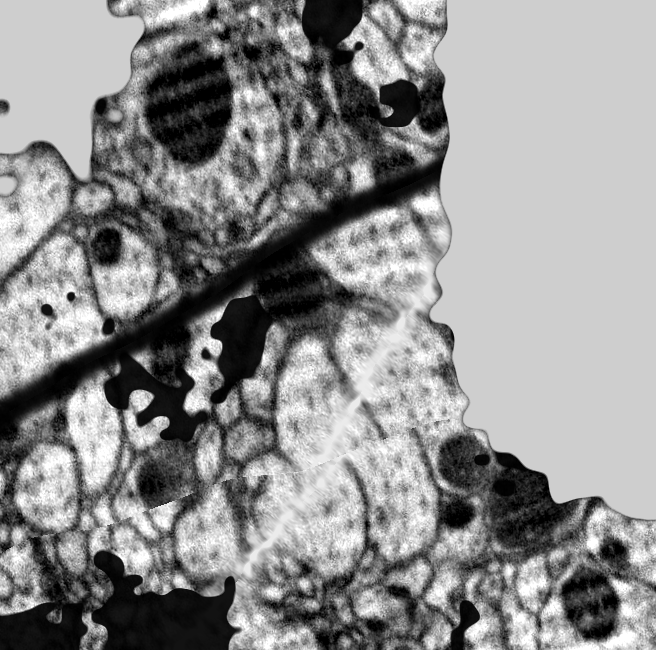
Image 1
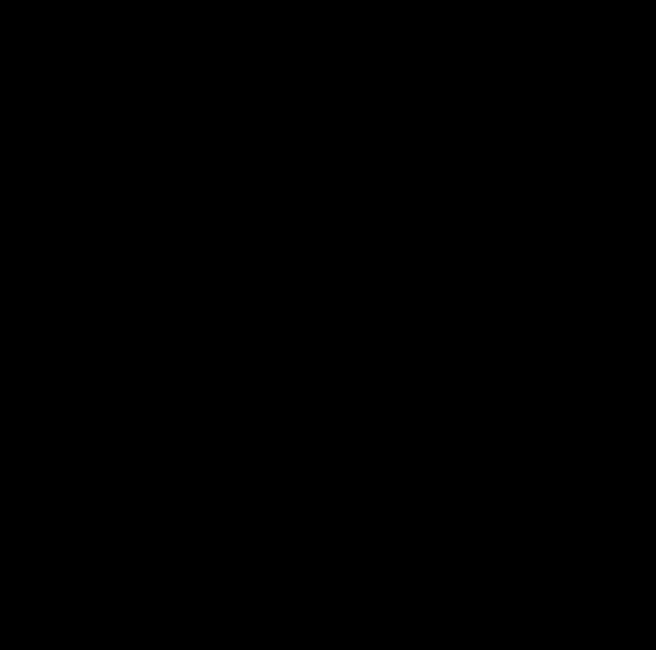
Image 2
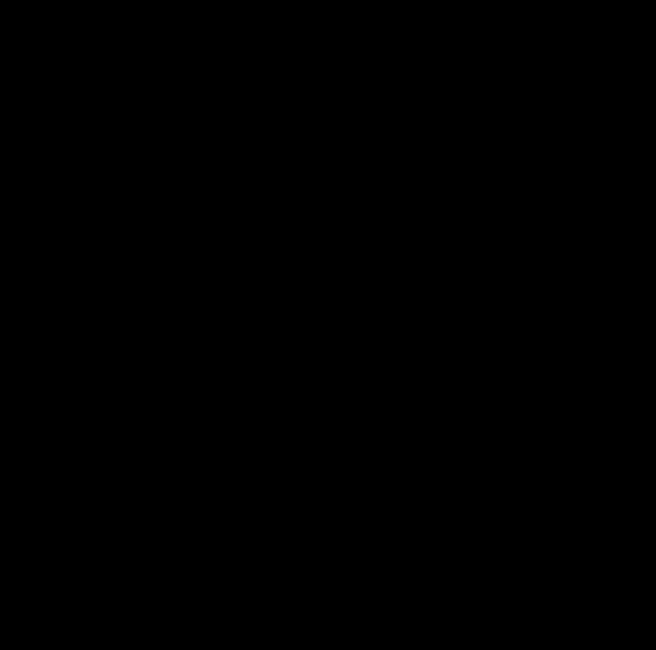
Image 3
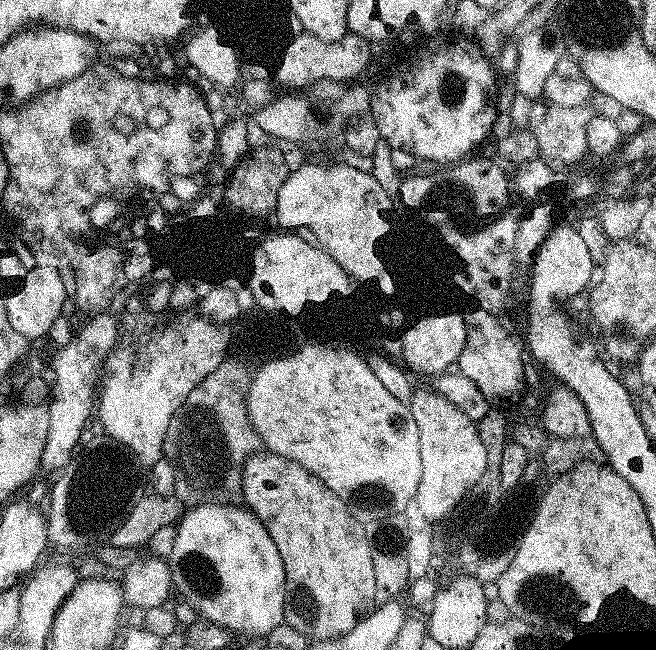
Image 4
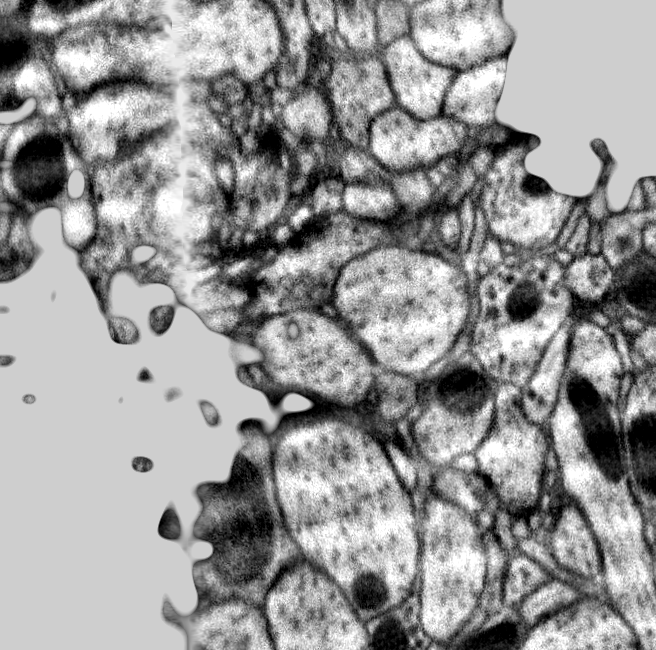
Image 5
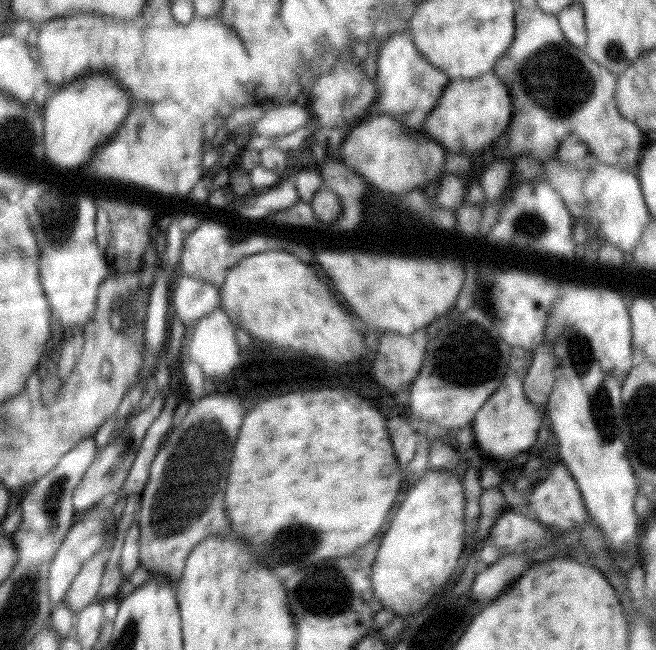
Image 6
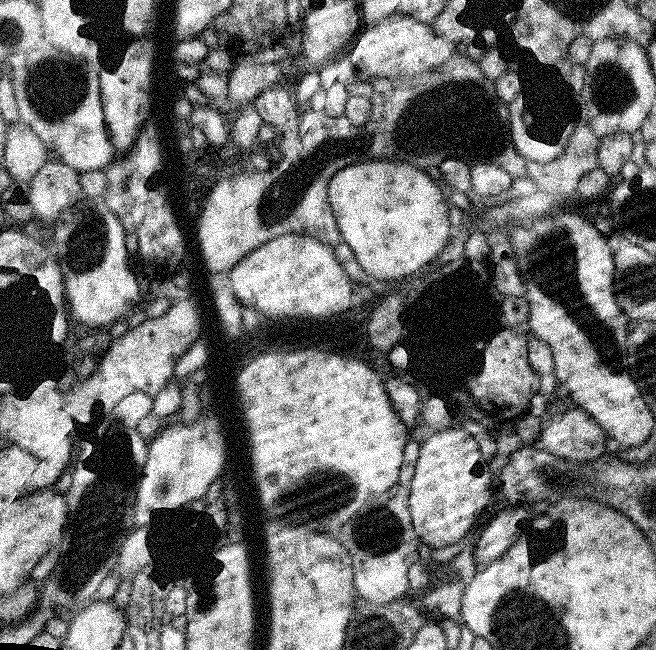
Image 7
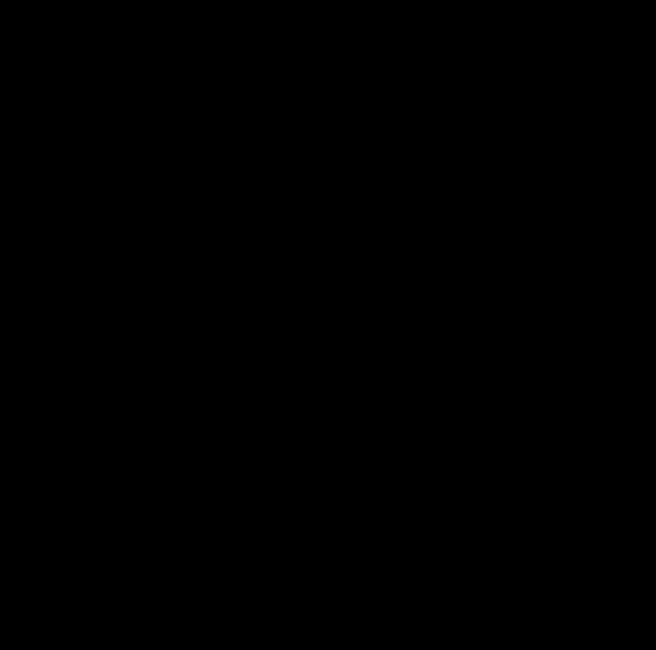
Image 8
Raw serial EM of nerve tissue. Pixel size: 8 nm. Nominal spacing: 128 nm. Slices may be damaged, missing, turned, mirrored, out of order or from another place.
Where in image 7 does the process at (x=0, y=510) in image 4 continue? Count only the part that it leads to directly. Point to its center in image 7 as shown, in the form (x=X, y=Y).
(x=4, y=486)

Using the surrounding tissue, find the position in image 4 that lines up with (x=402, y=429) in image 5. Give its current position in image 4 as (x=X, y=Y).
(x=390, y=358)

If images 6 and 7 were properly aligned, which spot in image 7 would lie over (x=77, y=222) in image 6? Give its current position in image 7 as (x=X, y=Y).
(x=110, y=237)

